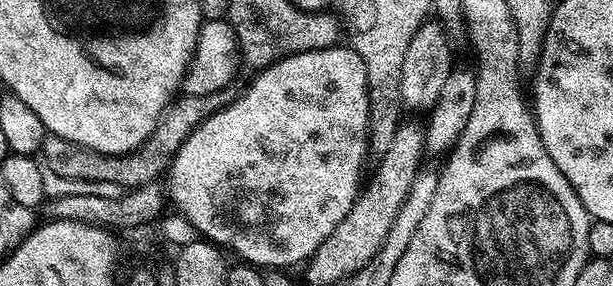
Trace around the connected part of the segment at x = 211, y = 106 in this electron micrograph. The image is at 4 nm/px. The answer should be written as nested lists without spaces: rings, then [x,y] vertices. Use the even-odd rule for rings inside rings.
[[[217,91],[214,95],[179,94],[162,112],[156,129],[152,129],[150,136],[135,151],[129,151],[126,155],[105,155],[99,151],[90,151],[64,137],[47,133],[42,142],[40,159],[45,167],[52,169],[52,173],[56,173],[56,177],[68,177],[68,181],[92,181],[93,183],[112,181],[112,185],[120,185],[124,189],[143,187],[161,180],[169,172],[170,163],[180,149],[180,145],[184,145],[186,138],[205,119],[229,105],[230,100],[231,96],[226,91]]]

